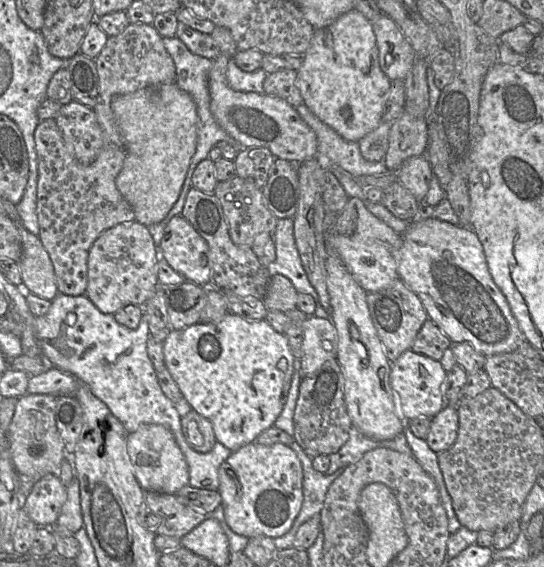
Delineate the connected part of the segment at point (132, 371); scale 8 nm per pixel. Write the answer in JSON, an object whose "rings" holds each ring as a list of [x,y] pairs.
{"rings":[[[58,294],[45,315],[35,316],[33,327],[42,354],[51,366],[73,374],[88,385],[128,433],[137,431],[144,424],[168,428],[187,461],[189,485],[219,490],[219,469],[233,452],[218,441],[209,453],[196,452],[188,445],[182,431],[182,418],[174,403],[164,394],[148,356],[147,342],[151,334],[144,315],[138,328],[132,330],[119,324],[113,315],[102,313],[86,295]]]}

